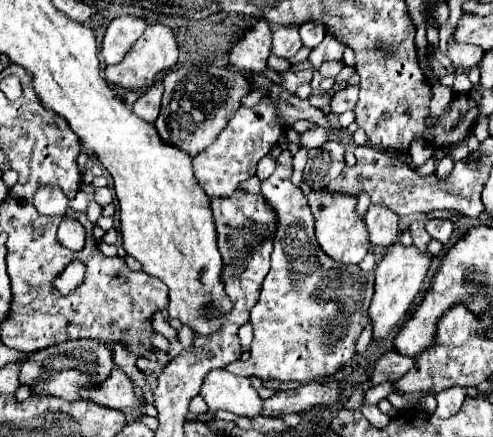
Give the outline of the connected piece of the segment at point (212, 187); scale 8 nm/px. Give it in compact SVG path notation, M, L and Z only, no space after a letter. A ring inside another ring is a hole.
M262 99L256 109L240 107L236 115L228 121L228 125L222 129L222 133L216 137L216 141L192 159L194 175L202 189L208 193L208 197L230 197L230 193L234 193L234 189L242 181L256 175L258 161L268 155L270 147L284 133L284 125L278 121L270 107L272 105L268 99Z

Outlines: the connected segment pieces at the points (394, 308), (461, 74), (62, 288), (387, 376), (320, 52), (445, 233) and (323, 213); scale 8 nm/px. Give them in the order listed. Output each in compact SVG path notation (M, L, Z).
M394 243L392 247L388 247L388 253L376 267L376 291L374 291L374 301L370 303L368 309L374 333L372 339L376 341L384 339L388 333L394 333L402 321L406 321L408 311L414 305L414 299L422 291L428 267L430 267L428 257L424 257L416 247L404 247L402 243Z
M470 69L458 71L456 81L454 81L454 89L456 89L458 93L468 93L468 91L472 89L472 83L470 83L470 79L468 79L468 73L470 73Z
M70 261L66 269L54 279L54 287L62 295L70 295L82 281L84 281L84 263L82 261Z
M390 351L390 353L386 353L386 355L382 355L378 359L370 383L372 385L386 383L386 381L392 381L394 383L404 373L408 373L410 369L414 369L414 365L416 365L416 359L414 357L406 357L406 355L400 355L398 351Z
M326 35L324 41L322 41L322 45L318 45L314 51L310 51L308 61L314 65L314 71L318 71L324 61L340 59L340 57L342 57L342 51L344 51L344 45L338 43L338 41L334 39L334 35Z
M430 219L430 221L426 223L426 231L428 231L434 239L438 239L438 241L442 241L442 243L448 243L448 239L450 239L450 235L452 235L452 221L450 221L450 219Z
M312 191L308 197L308 205L312 209L316 221L316 239L322 251L340 263L360 263L368 253L368 231L364 221L356 215L356 199L346 195L328 195L322 191Z

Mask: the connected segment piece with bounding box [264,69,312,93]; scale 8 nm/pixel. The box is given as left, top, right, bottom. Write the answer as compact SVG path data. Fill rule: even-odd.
M288 69L286 73L272 73L272 71L264 71L266 77L270 77L274 83L282 85L286 91L290 93L296 93L296 89L304 83L310 83L312 81L312 71L292 71Z

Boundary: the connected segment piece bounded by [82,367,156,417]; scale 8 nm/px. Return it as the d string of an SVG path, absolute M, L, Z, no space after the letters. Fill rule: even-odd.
M116 367L114 373L110 373L110 377L106 379L106 385L100 385L98 389L90 389L90 391L82 393L82 397L88 401L110 405L112 409L132 407L142 415L156 417L154 403L148 403L144 397L138 397L134 393L132 379L120 367Z

